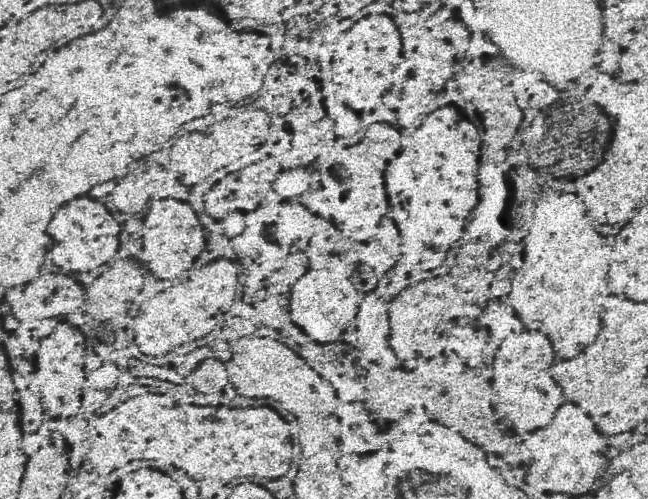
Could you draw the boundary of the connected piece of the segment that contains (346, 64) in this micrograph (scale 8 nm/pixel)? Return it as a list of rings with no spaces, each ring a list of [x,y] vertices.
[[[380,14],[364,16],[342,32],[334,48],[334,64],[330,82],[334,84],[334,100],[358,114],[374,110],[382,104],[382,98],[396,86],[400,72],[396,70],[396,56],[400,50],[400,40],[396,26]]]

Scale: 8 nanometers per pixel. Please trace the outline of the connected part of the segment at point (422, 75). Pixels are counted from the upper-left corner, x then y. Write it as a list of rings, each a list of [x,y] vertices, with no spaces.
[[[442,6],[438,12],[434,12],[422,26],[420,42],[416,48],[416,56],[408,64],[408,68],[402,74],[402,92],[400,92],[400,108],[396,110],[396,120],[400,128],[410,128],[414,120],[422,114],[422,110],[428,108],[428,94],[436,92],[438,88],[444,88],[446,82],[454,80],[458,72],[458,58],[464,52],[464,30],[460,28],[456,16],[450,8]]]

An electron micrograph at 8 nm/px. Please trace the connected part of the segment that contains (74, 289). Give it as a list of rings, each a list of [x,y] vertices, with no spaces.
[[[44,272],[28,286],[12,288],[10,292],[6,292],[4,300],[18,322],[38,322],[44,318],[66,318],[76,310],[80,310],[84,304],[84,290],[80,288],[78,282],[74,282],[64,274]]]

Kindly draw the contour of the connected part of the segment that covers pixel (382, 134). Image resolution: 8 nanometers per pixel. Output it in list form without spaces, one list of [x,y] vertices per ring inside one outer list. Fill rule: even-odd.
[[[372,124],[364,140],[358,146],[346,150],[344,160],[328,168],[330,184],[322,184],[320,190],[326,196],[326,216],[336,224],[342,236],[350,236],[358,242],[368,242],[372,232],[390,212],[392,192],[384,180],[386,166],[400,150],[398,130],[388,124]]]

